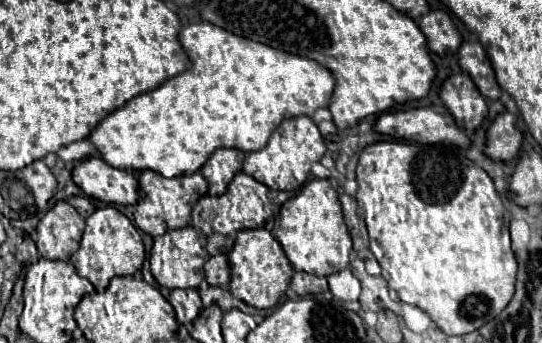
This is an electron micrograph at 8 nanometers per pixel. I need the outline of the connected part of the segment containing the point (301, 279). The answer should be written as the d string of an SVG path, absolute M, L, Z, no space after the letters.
M296 271L290 281L290 289L304 297L304 295L316 295L316 293L328 291L328 283L326 283L326 277L316 277L304 271Z

